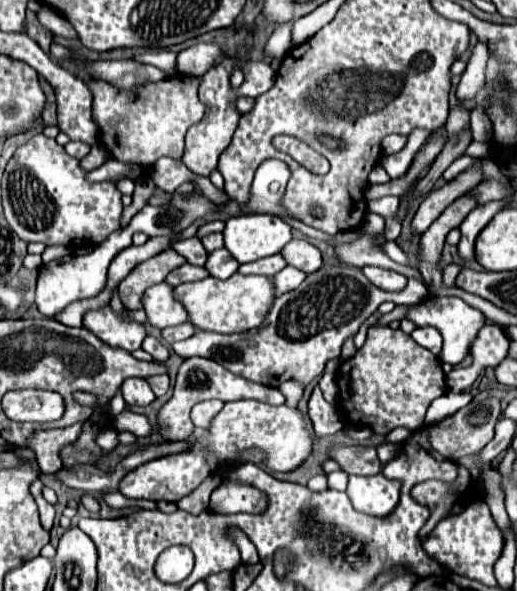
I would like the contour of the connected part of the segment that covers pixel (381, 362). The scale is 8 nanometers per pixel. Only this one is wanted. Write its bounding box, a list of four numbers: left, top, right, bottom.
[340,327,446,435]

